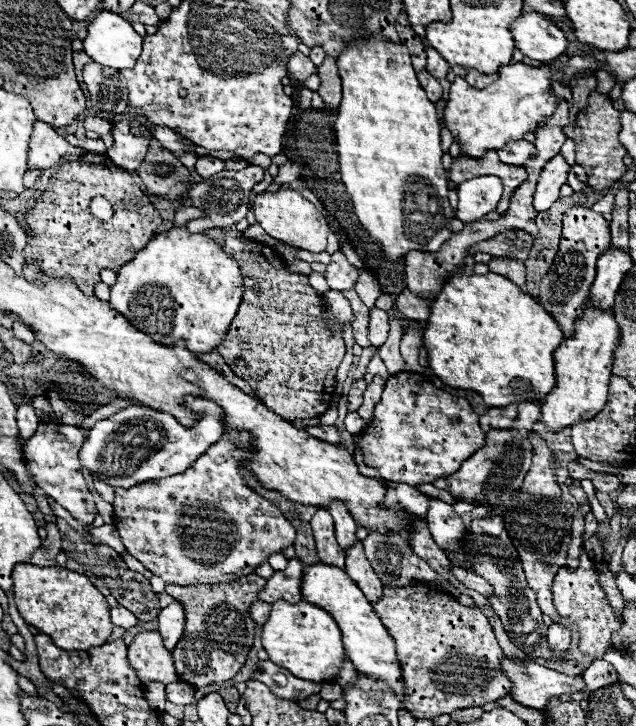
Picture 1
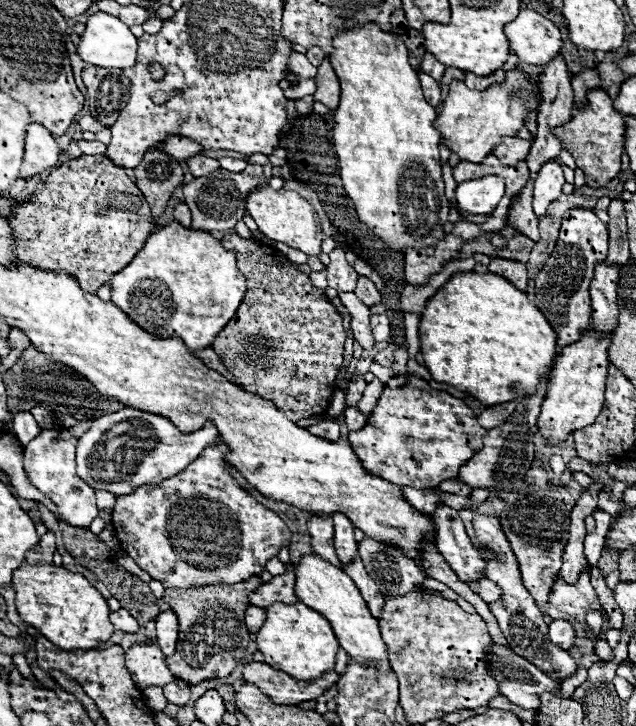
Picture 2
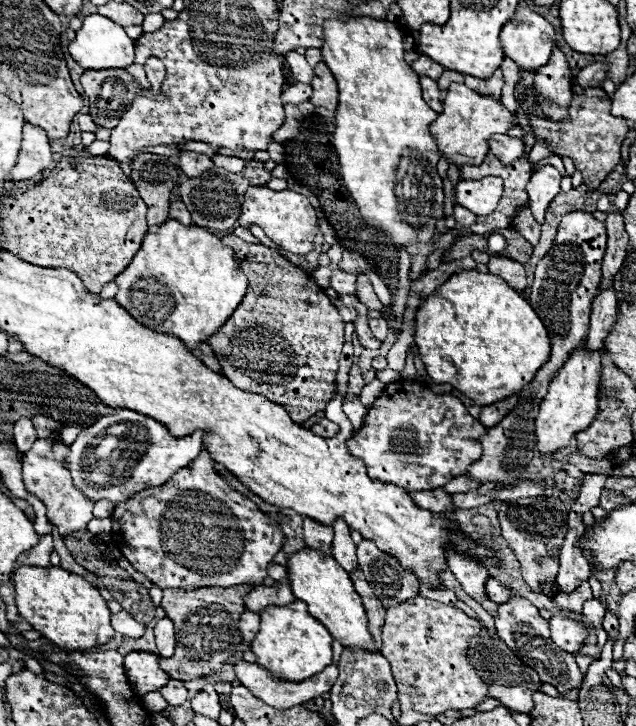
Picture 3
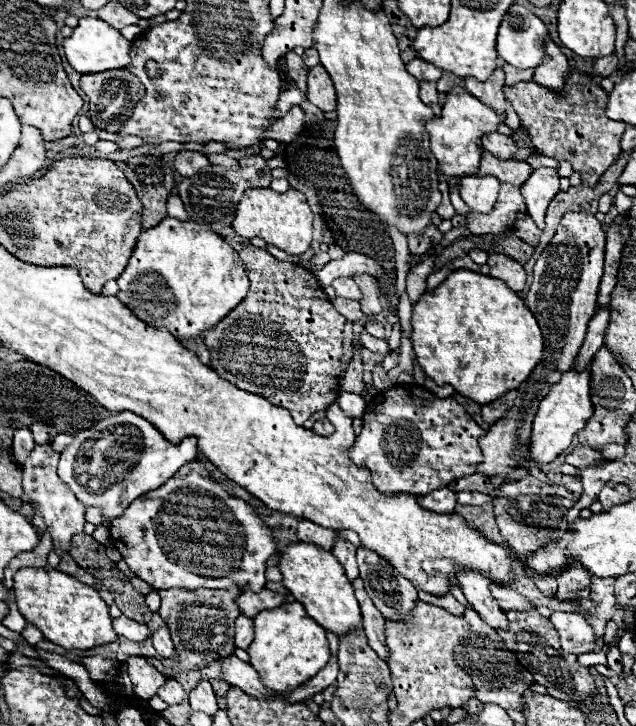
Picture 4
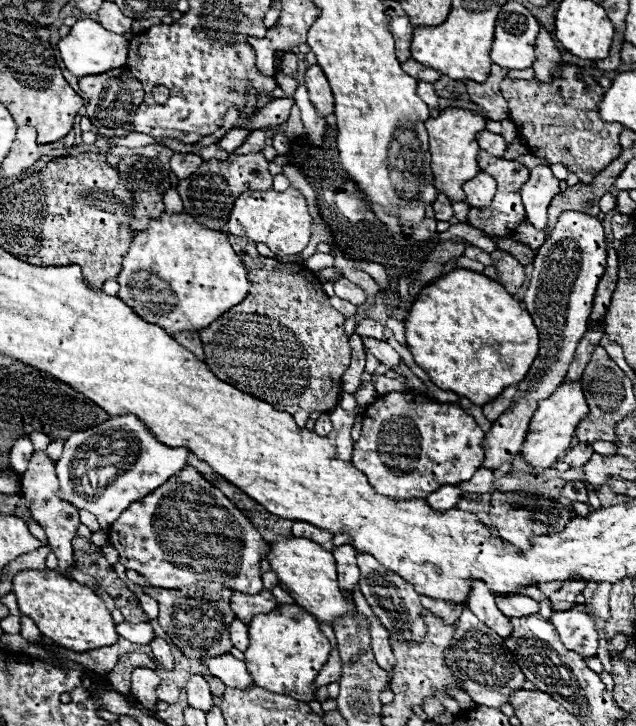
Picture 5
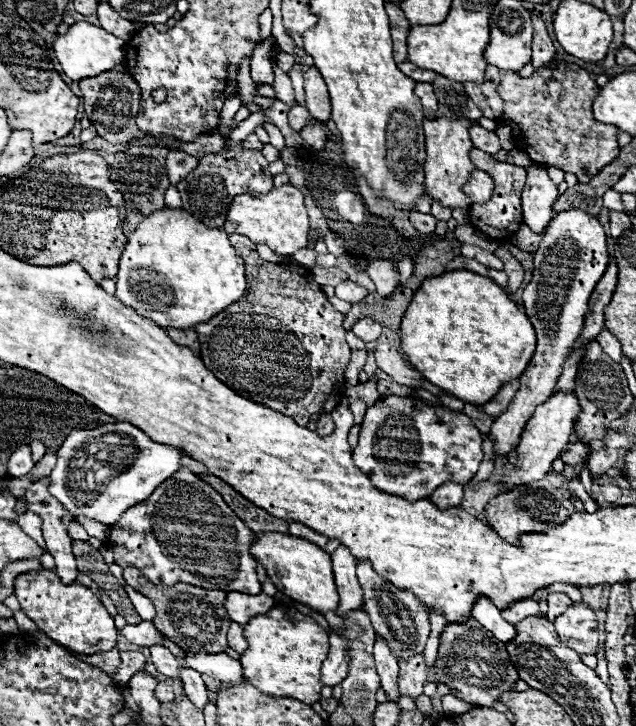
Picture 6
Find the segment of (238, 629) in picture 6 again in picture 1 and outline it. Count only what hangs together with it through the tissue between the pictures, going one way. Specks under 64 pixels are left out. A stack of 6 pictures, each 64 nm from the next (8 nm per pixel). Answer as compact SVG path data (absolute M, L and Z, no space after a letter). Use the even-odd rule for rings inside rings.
M256 600L256 602L250 606L250 614L252 614L252 618L254 618L258 624L264 624L264 622L268 620L270 608L272 608L272 604L266 604L266 602Z

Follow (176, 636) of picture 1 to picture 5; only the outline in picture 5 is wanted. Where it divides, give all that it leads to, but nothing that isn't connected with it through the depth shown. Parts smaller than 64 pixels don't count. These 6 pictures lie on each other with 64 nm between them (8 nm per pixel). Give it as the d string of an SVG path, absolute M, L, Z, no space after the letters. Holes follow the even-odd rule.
M154 638L150 642L150 648L154 652L154 658L158 664L166 666L166 668L172 668L174 666L174 656L172 656L172 650L170 650L170 644L164 640L164 638Z

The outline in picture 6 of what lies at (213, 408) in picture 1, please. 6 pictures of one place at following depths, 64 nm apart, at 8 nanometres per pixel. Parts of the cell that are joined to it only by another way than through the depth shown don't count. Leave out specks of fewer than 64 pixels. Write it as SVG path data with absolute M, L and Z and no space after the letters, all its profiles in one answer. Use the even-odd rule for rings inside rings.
M130 422L104 424L94 430L76 430L68 434L58 450L58 462L50 474L50 494L76 518L84 514L110 526L118 522L124 510L148 498L160 482L178 472L180 458L182 452L178 448L154 442Z

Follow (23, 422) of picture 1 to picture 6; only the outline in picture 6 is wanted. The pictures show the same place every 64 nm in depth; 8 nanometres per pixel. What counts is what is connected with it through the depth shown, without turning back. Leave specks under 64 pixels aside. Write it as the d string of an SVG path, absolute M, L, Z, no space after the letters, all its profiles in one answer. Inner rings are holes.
M22 444L12 452L12 456L8 460L8 474L12 478L20 478L20 476L26 476L32 470L32 466L34 466L34 462L32 462L30 446Z

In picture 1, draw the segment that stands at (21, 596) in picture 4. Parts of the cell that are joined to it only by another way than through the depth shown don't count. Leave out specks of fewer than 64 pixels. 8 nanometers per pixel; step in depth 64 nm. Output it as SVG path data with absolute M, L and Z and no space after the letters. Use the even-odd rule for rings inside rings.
M18 564L12 572L14 600L22 618L48 634L54 644L62 650L88 650L102 646L112 634L110 608L100 590L90 582L88 576L72 572L62 566L34 566Z

